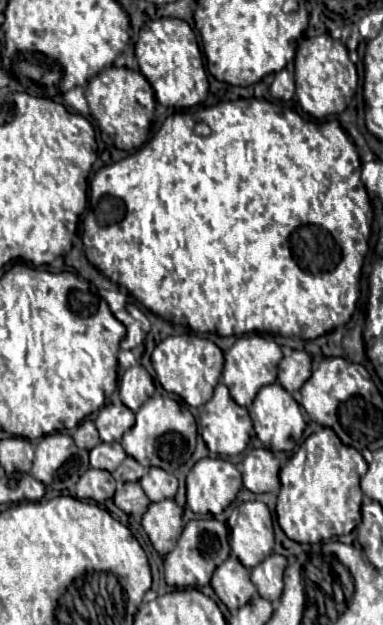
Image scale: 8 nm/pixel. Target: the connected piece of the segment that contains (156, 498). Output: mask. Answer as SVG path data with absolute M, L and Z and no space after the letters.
M152 466L148 470L148 474L140 480L140 486L144 488L150 502L160 502L166 498L174 498L176 490L178 490L178 480L172 474L164 472L162 468Z

